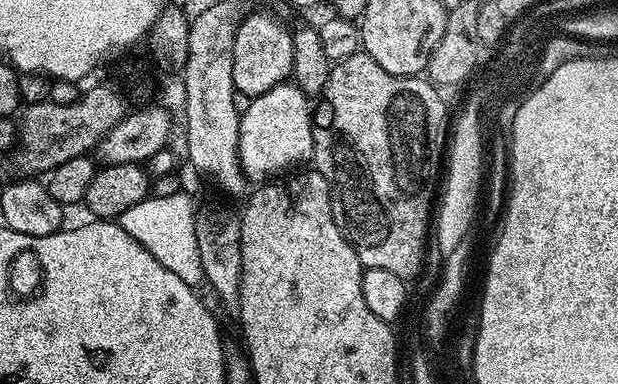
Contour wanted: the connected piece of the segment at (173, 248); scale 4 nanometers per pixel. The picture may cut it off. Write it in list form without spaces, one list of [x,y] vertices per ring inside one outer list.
[[[184,190],[174,193],[172,197],[146,197],[139,201],[139,205],[131,205],[127,213],[119,216],[124,231],[131,233],[164,267],[171,269],[171,273],[175,273],[179,281],[197,289],[206,280],[195,237],[195,219],[195,202]]]

